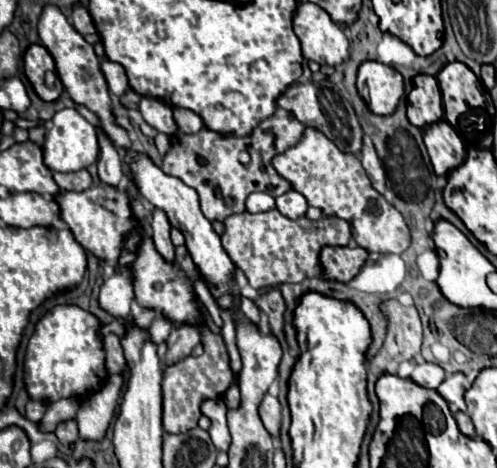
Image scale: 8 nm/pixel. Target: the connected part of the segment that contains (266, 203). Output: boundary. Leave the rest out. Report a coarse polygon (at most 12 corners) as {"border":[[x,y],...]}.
{"border":[[270,194],[248,196],[248,212],[266,212],[274,208]]}

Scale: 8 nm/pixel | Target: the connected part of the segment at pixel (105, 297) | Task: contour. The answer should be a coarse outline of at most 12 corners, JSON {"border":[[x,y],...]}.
{"border":[[144,226],[126,240],[116,272],[102,284],[100,306],[112,316],[128,318],[134,300],[132,272]]}

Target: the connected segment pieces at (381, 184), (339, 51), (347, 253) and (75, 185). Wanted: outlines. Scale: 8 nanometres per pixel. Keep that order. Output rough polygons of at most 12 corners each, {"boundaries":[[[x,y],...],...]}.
{"boundaries":[[[372,144],[362,146],[362,162],[378,192],[386,190],[386,174]],[[298,2],[306,60],[340,66],[350,40],[320,6]],[[324,246],[324,278],[348,282],[358,274],[364,248]],[[88,170],[56,172],[64,192],[84,192],[94,184]]]}

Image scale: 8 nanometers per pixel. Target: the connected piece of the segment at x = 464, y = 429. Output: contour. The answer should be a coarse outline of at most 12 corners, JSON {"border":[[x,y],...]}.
{"border":[[458,412],[456,422],[462,434],[476,438],[468,414]]}

